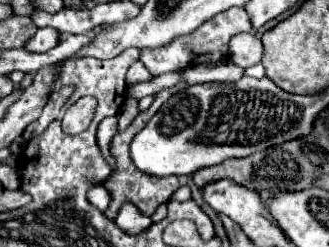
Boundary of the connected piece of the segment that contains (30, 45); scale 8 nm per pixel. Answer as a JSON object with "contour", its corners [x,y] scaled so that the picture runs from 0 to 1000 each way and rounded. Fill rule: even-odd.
{"contour":[[[122,113],[109,146],[97,146],[73,194],[91,211],[146,211],[176,178],[176,130],[164,113]]]}

